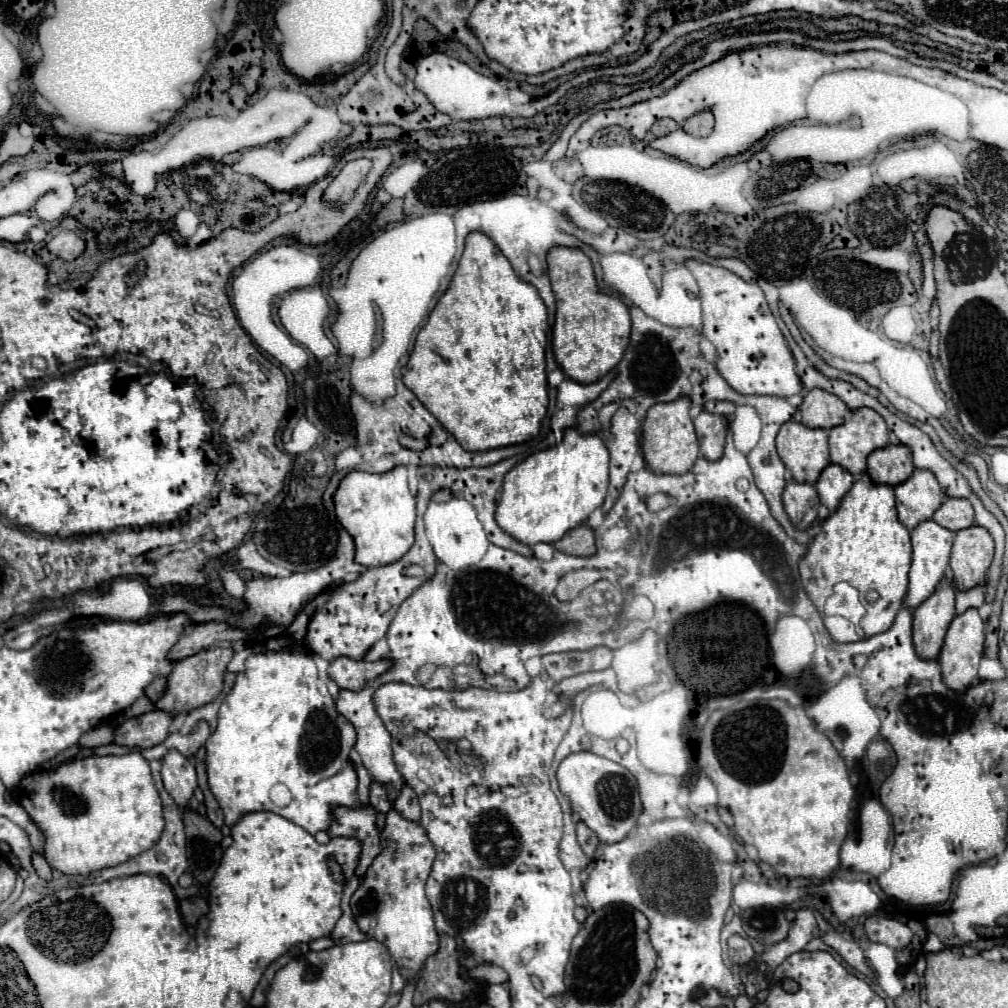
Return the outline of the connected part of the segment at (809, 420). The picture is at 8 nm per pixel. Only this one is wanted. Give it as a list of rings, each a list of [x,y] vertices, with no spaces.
[[[810,389],[804,395],[804,401],[798,407],[798,411],[806,427],[822,427],[822,429],[840,425],[850,417],[850,409],[846,407],[846,403],[842,403],[842,399],[822,389]]]

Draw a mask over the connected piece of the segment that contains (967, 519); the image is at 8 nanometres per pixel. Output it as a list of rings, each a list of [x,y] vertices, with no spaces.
[[[948,497],[938,511],[932,517],[938,525],[950,529],[950,531],[960,531],[970,525],[974,525],[974,509],[970,507],[968,499],[954,499]]]

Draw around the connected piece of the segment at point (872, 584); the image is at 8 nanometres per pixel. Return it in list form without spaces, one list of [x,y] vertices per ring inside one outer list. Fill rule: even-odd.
[[[864,473],[858,481],[854,481],[840,507],[822,523],[820,533],[806,549],[800,561],[800,581],[820,613],[824,613],[824,603],[832,595],[834,585],[840,581],[856,587],[862,597],[866,591],[874,589],[878,599],[872,603],[864,599],[866,615],[862,617],[864,637],[872,637],[876,633],[888,631],[894,625],[894,619],[908,593],[910,565],[910,531],[898,521],[894,489],[890,485],[874,483],[870,475]]]

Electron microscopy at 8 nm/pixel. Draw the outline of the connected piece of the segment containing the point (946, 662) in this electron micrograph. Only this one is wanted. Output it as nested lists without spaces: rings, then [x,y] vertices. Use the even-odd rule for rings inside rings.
[[[970,607],[962,615],[956,615],[952,619],[944,645],[942,645],[942,651],[940,651],[940,657],[938,657],[944,683],[950,689],[964,691],[968,685],[972,685],[972,681],[978,675],[978,663],[984,657],[984,639],[986,639],[986,621],[980,617],[976,607]]]

